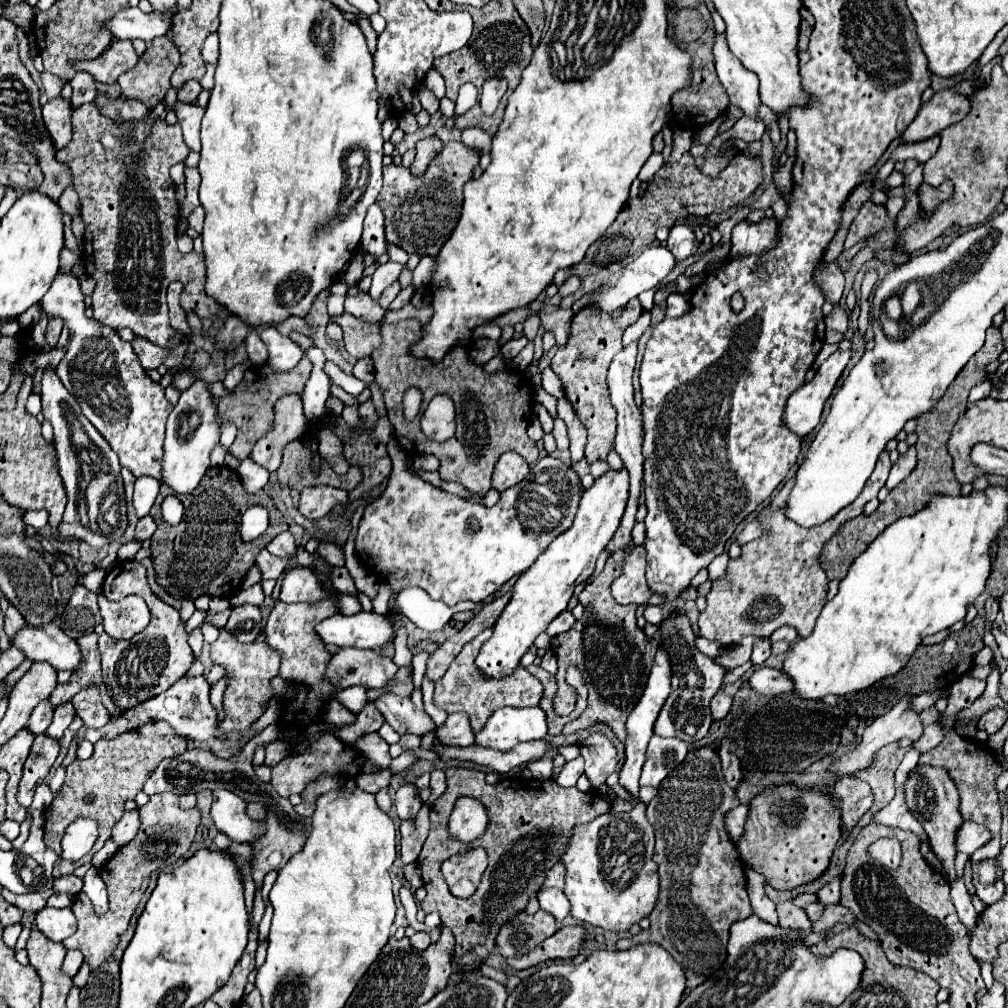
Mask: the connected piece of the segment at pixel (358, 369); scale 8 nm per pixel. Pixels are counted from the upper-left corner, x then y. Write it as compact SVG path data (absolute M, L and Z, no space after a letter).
M371 357L359 359L353 367L353 374L366 384L370 384L375 379L374 362Z

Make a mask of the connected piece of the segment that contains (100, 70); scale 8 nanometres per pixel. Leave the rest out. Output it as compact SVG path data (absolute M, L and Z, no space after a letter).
M118 40L118 42L112 42L110 50L104 52L102 56L88 60L88 62L78 62L76 68L90 72L102 84L112 84L112 82L116 82L116 78L120 74L134 68L136 64L138 64L138 54L134 50L132 42Z

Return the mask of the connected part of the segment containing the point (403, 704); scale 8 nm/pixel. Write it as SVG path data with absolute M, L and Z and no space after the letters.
M386 692L380 694L376 700L372 700L372 704L382 712L384 720L400 734L410 732L410 734L424 736L436 728L432 718L424 710L414 708L410 698Z

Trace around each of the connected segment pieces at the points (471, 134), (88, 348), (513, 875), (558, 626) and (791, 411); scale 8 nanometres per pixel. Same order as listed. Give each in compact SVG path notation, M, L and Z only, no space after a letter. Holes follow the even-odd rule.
M468 128L468 130L464 130L462 132L462 142L466 144L466 146L470 146L470 148L474 148L474 150L478 150L478 152L490 152L490 136L484 132L484 130L476 130L476 128Z
M70 272L56 276L52 288L42 298L42 308L48 316L62 318L70 332L68 348L56 366L56 374L80 404L82 414L106 438L118 454L120 464L130 468L134 476L160 478L164 424L174 408L166 400L164 388L146 374L130 342L124 342L116 330L86 316L84 294L80 292L78 278Z
M452 766L446 770L446 792L432 804L430 810L430 834L418 856L418 866L422 872L422 882L426 888L426 898L420 902L422 910L438 912L442 924L450 928L456 936L454 962L456 962L456 982L462 982L468 974L480 970L490 952L496 948L496 936L500 928L512 920L516 914L526 910L528 900L536 896L544 886L544 876L552 864L560 862L568 848L572 828L576 824L592 822L600 814L610 812L612 804L598 796L596 790L580 792L578 788L562 788L554 780L534 780L534 778L504 778L498 784L486 784L486 773L478 768ZM458 796L474 796L486 808L490 816L490 826L482 838L470 844L450 840L446 832L450 810ZM484 848L488 854L488 868L482 874L478 890L466 900L450 894L442 874L440 864L455 854L463 854L469 849Z
M566 610L564 614L560 614L560 616L546 628L546 634L548 634L550 638L554 638L554 636L558 636L558 634L562 634L562 632L568 632L576 621L577 619L572 616L572 612Z
M850 350L834 352L816 372L812 382L798 388L784 408L784 424L798 436L810 434L818 422L824 408L824 402L832 394L840 374L844 372L850 360Z

